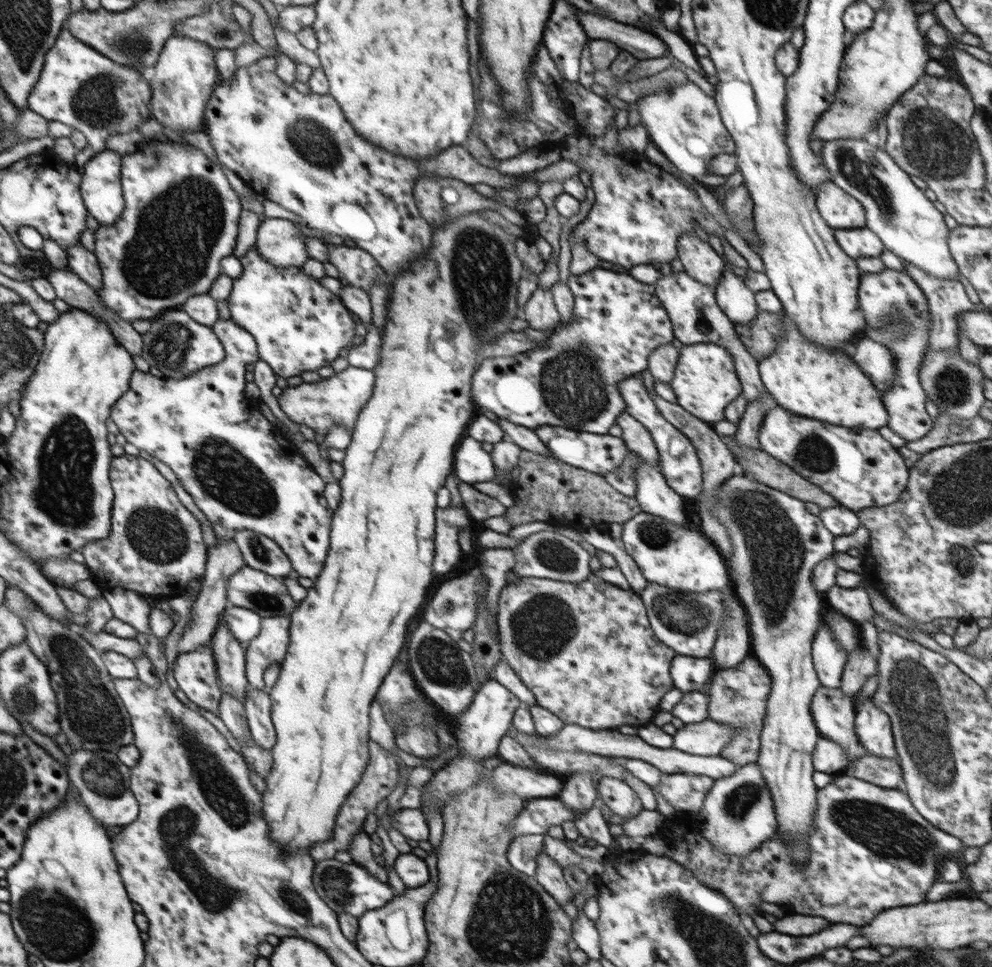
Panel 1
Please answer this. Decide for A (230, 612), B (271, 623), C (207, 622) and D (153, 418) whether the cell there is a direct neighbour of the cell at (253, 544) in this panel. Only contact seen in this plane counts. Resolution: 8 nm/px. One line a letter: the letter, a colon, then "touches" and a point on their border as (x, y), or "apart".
A: apart
B: apart
C: touches (239, 550)
D: touches (272, 541)

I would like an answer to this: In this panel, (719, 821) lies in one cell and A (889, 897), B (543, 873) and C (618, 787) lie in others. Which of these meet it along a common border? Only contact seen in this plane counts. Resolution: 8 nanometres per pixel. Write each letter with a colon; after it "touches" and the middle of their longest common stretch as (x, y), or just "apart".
A: touches (734, 853)
B: apart
C: apart

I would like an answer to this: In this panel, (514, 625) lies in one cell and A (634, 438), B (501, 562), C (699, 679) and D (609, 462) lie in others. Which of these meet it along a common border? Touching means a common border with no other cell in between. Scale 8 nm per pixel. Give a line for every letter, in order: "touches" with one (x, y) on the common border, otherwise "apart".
A: apart
B: touches (497, 602)
C: touches (669, 671)
D: apart

